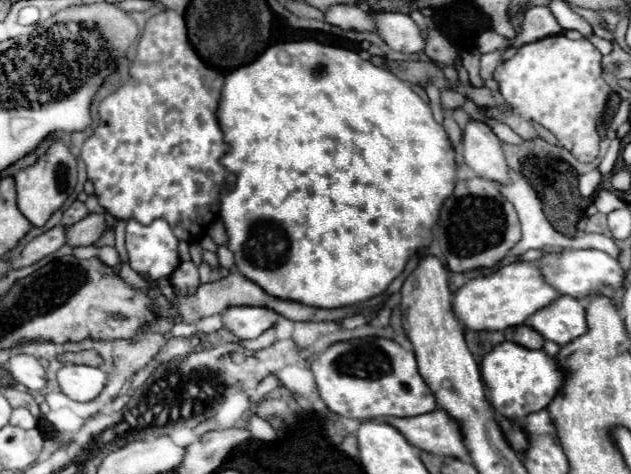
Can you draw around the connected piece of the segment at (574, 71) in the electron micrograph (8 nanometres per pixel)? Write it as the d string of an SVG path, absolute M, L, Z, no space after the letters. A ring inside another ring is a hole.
M563 34L525 44L519 52L499 64L493 72L499 92L509 110L489 108L487 118L507 124L525 140L537 138L535 124L541 124L579 160L593 162L599 154L599 126L603 124L607 104L613 96L611 86L603 80L601 52L587 40L569 40Z

